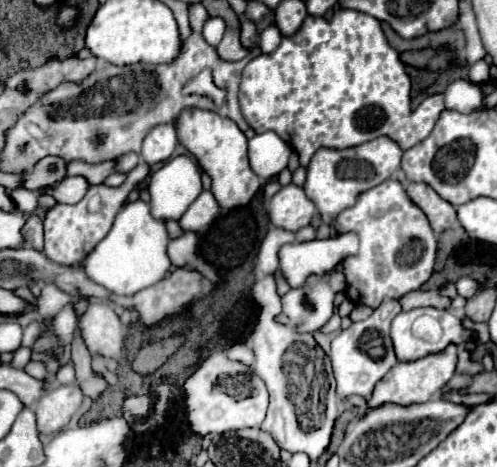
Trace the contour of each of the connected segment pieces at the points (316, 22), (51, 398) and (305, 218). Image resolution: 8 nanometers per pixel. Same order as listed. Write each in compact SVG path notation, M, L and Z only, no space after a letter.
M338 9L332 19L308 15L294 35L282 37L276 51L268 55L262 53L244 67L240 83L240 111L256 133L278 133L290 147L296 149L300 165L306 167L318 147L346 149L372 141L380 135L392 137L402 149L410 149L412 145L424 141L444 109L444 95L438 93L426 99L424 121L412 119L414 111L410 109L410 87L412 83L404 63L400 61L400 53L388 45L380 21L368 13Z
M60 385L40 397L34 407L38 431L44 435L52 435L66 427L72 415L80 409L84 401L84 393L78 385Z
M290 183L282 187L270 203L270 221L276 227L288 229L288 231L298 231L300 227L306 227L316 213L316 207L308 197L304 195L304 189L298 185Z

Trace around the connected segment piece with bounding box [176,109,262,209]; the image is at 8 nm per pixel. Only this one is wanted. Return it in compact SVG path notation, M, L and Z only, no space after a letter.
M184 109L176 117L178 141L196 157L198 165L212 179L212 195L222 209L234 209L246 205L254 193L260 189L260 177L250 169L248 163L248 139L238 129L238 125L214 111L204 109Z

